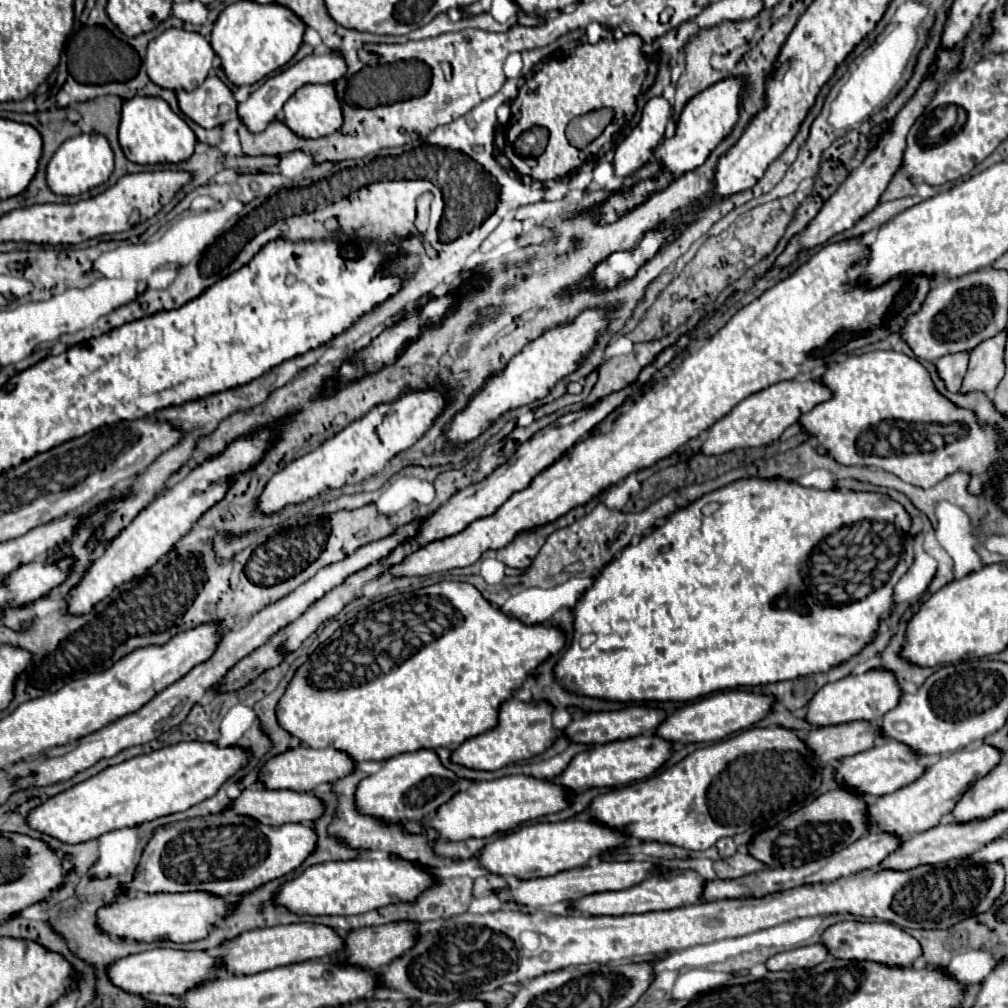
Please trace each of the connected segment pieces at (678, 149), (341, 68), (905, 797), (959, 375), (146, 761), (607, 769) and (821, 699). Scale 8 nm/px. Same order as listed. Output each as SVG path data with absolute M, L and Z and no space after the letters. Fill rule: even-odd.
M727 77L727 79L717 81L715 85L707 87L699 95L695 95L683 109L675 135L671 139L661 141L659 147L655 149L655 157L659 159L659 163L663 167L659 179L655 179L655 181L641 179L639 183L635 183L635 187L623 187L625 191L631 191L631 199L627 199L627 203L623 203L623 199L611 199L611 215L603 215L603 219L599 219L599 223L611 223L611 219L615 219L615 215L623 215L623 211L627 211L627 207L635 207L635 203L643 203L643 199L647 199L647 195L651 195L651 191L655 191L655 187L663 187L663 183L667 183L667 179L673 179L675 175L681 175L683 171L701 167L707 161L707 157L711 155L711 151L733 131L733 127L739 119L739 103L741 103L741 95L743 95L745 87L747 87L745 79Z
M327 51L327 53L321 53L321 55L307 55L305 59L301 59L299 63L287 67L285 71L269 77L255 93L249 95L247 101L239 103L237 111L239 111L239 117L243 119L243 123L247 125L249 131L253 133L259 133L263 131L275 117L277 113L283 109L283 105L287 103L287 99L303 85L309 85L309 83L335 83L337 79L341 79L343 75L347 73L347 63L343 59L341 53L337 51Z
M975 743L971 747L959 749L947 757L941 757L935 765L927 767L927 771L913 783L897 789L895 793L871 799L871 827L895 833L899 837L907 837L913 833L927 831L939 823L943 815L953 811L957 801L991 769L995 769L1001 761L1001 749L987 745L987 743Z
M959 351L951 355L943 355L937 359L937 371L943 377L945 385L949 391L957 391L963 383L963 377L967 373L967 363L969 363L969 351Z
M203 741L169 745L107 767L99 775L47 799L47 803L31 811L29 823L37 831L49 833L65 843L97 839L107 831L141 825L209 799L227 779L243 769L249 759L251 751L239 745L219 747L217 743Z
M651 733L651 735L639 735L623 741L611 741L603 745L589 747L587 751L573 757L569 767L561 773L559 781L567 789L583 789L583 787L615 787L615 785L627 785L631 781L641 781L651 777L659 767L663 767L671 757L673 745L671 741Z
M871 669L863 675L849 675L843 677L835 683L827 683L811 701L809 701L809 711L807 711L807 721L819 727L825 725L839 725L839 723L849 723L849 721L871 721L879 723L891 707L899 705L901 699L901 685L897 681L897 675L887 669Z

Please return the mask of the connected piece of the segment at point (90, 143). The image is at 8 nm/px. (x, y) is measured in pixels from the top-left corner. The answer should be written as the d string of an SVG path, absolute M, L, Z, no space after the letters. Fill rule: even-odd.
M81 133L67 139L47 165L47 185L57 195L81 195L109 179L113 171L113 149L101 133Z

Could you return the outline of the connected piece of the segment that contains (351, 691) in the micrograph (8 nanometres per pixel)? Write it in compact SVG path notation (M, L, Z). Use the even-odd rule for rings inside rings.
M441 581L411 593L397 593L393 597L387 597L371 607L367 607L363 613L357 615L353 623L343 625L335 635L331 635L323 645L315 649L315 653L303 663L295 677L291 679L287 693L279 701L277 707L277 719L283 729L287 729L293 737L303 741L309 747L335 747L339 751L345 751L351 755L353 761L381 761L391 759L401 753L419 751L419 749L437 749L437 747L459 747L459 743L465 743L471 739L471 735L481 735L483 731L491 731L495 723L499 721L499 707L513 697L513 693L523 685L523 681L549 659L549 655L555 655L565 645L565 633L557 625L527 625L507 613L503 613L499 607L491 605L475 585L461 583L461 581Z

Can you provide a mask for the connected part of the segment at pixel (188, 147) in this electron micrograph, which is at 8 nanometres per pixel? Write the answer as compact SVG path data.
M133 97L123 103L119 143L129 161L153 165L153 163L187 161L193 155L197 137L189 129L189 125L177 113L173 113L169 103L163 101L161 97Z

